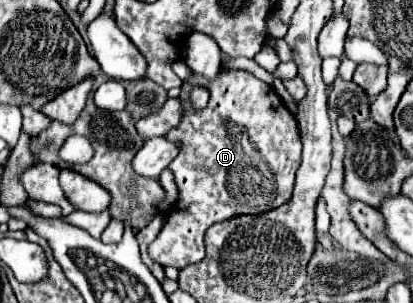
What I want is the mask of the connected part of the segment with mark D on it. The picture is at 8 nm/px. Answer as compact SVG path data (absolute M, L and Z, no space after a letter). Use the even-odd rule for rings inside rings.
M231 69L227 73L219 73L217 79L207 79L203 75L193 73L191 81L183 82L181 88L179 99L185 107L185 117L179 123L179 127L171 129L165 135L175 143L183 143L183 151L179 151L179 155L169 165L179 187L179 199L175 203L175 209L169 211L165 227L149 245L149 257L153 261L157 261L163 267L171 265L175 269L199 263L205 257L203 237L213 223L245 213L267 213L269 209L277 209L279 205L287 203L291 199L295 171L301 165L301 137L297 121L293 113L285 109L285 103L281 101L281 97L277 97L271 85L263 83L249 71ZM195 85L205 87L211 95L205 109L195 109L190 102L190 92Z

